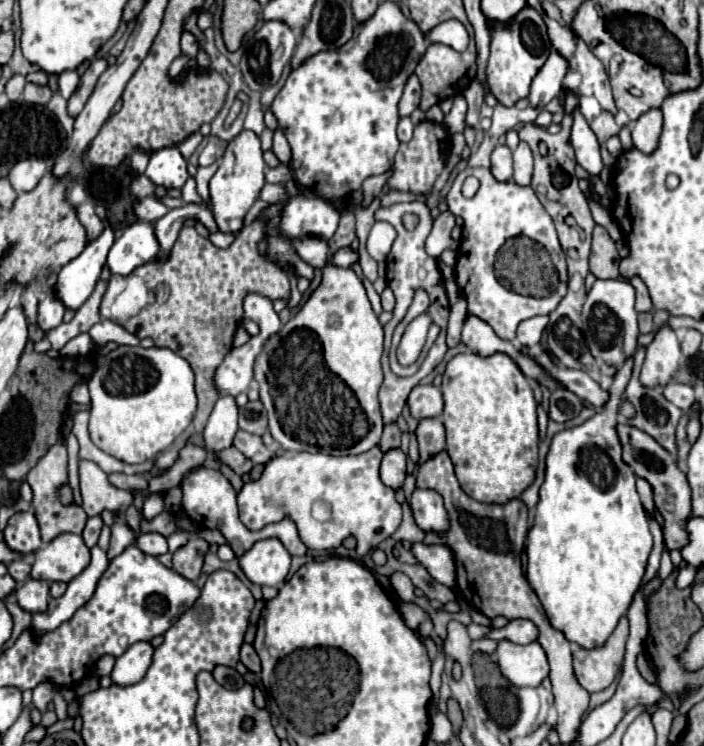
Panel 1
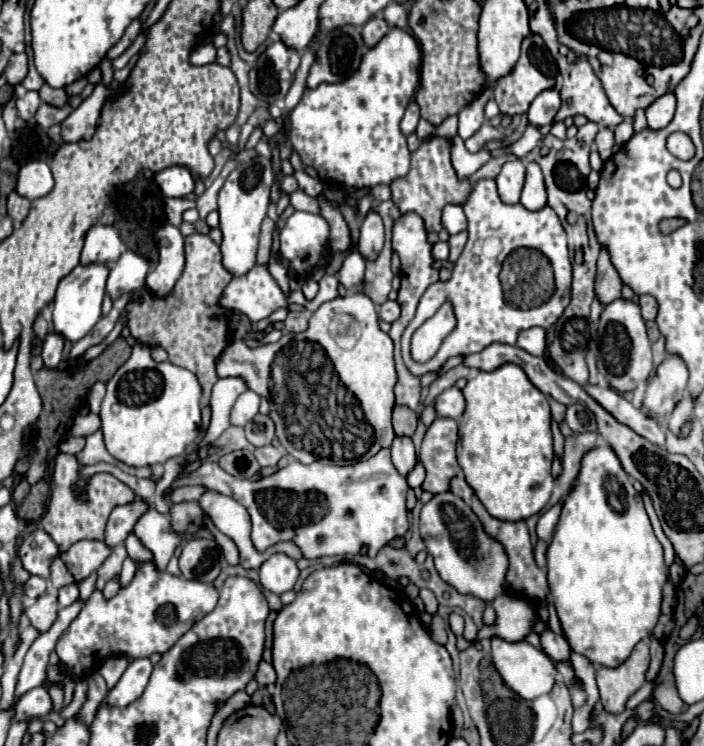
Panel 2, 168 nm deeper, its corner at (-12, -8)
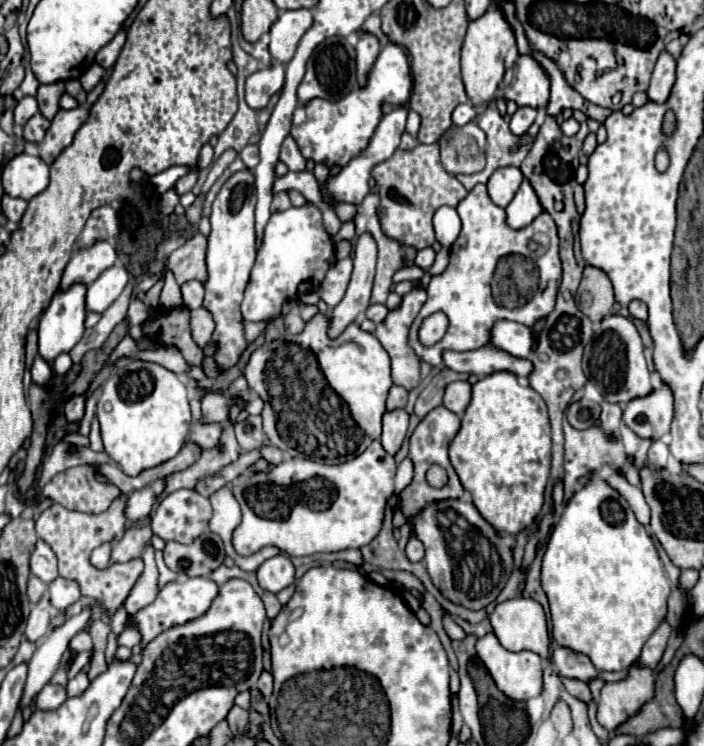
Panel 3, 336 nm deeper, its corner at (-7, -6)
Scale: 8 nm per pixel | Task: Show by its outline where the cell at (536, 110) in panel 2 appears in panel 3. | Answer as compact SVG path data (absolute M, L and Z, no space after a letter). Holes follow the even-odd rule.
M521 106L521 108L517 108L517 112L511 116L511 122L509 122L511 132L517 134L517 136L525 134L525 132L531 128L531 124L535 122L535 116L537 116L537 110L531 108L531 106Z

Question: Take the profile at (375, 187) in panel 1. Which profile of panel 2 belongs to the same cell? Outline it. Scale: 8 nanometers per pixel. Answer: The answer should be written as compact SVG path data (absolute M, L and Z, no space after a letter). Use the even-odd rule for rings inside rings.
M368 212L360 228L356 250L364 260L376 260L382 246L384 246L384 224L376 212Z

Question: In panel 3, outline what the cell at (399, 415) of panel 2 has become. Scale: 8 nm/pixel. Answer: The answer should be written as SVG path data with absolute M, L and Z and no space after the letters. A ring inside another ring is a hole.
M393 386L389 390L387 410L397 410L397 408L405 408L405 406L407 406L407 390L403 390L401 386Z

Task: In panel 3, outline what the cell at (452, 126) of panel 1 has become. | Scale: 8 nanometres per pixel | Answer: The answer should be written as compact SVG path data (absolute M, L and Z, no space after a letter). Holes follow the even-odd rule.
M471 102L459 104L459 106L453 110L453 124L455 124L455 126L465 126L465 124L473 122L475 116L477 116L477 108L475 108Z

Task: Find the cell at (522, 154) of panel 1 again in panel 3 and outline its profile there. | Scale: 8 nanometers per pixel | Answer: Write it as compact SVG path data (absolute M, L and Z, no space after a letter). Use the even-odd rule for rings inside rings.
M523 180L515 198L507 206L507 224L515 230L523 228L523 226L531 224L533 218L539 216L541 212L543 212L543 208L541 208L541 202L539 202L533 186L527 180Z

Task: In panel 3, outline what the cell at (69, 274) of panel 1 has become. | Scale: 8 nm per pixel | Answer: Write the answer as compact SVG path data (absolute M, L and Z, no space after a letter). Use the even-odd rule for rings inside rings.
M75 282L67 290L59 290L53 296L51 304L45 308L45 312L41 316L41 324L39 324L39 354L43 358L47 358L49 364L55 360L55 356L69 352L83 338L85 318L87 318L85 294L87 294L87 284Z

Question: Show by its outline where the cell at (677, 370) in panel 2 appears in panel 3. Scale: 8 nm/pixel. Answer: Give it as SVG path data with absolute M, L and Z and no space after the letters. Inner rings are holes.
M661 382L661 386L651 390L647 396L631 400L623 412L625 424L643 438L661 438L669 432L671 418L673 392L665 382Z

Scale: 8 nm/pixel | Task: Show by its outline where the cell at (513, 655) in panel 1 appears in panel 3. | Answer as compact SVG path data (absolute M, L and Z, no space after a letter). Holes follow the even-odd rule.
M487 634L483 638L477 640L477 654L483 660L483 664L487 666L489 674L493 676L497 688L501 692L505 692L511 700L529 700L533 696L541 694L541 686L543 686L543 666L541 666L541 658L535 652L529 650L521 650L521 652L509 652L505 650L499 640L493 634Z

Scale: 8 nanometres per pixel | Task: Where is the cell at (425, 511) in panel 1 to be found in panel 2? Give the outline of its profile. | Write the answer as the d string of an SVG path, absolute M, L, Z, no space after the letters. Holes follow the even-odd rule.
M452 492L436 494L428 504L422 506L420 536L426 544L428 554L432 554L434 558L434 566L440 578L448 582L450 586L454 586L460 594L468 594L484 602L492 602L496 596L504 594L504 576L508 572L508 556L504 556L504 548L500 548L500 544L496 544L496 540L492 540L492 536L484 532L484 526L480 524L478 516L458 496L454 496Z

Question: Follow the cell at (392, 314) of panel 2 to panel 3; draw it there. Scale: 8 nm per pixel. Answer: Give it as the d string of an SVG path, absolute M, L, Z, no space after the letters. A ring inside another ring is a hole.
M371 304L371 306L367 308L365 316L367 316L369 320L373 320L375 324L379 324L379 322L383 322L383 320L385 320L387 312L389 312L389 308L387 308L385 304Z

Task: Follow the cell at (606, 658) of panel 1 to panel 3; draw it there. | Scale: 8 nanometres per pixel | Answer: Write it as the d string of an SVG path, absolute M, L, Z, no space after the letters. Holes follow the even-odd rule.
M633 662L627 676L617 682L605 682L599 696L597 720L607 730L615 730L653 694L653 670Z

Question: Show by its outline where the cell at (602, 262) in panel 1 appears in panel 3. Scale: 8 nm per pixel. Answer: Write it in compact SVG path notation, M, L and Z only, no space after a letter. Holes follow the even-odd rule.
M585 266L583 280L577 290L577 306L587 314L593 322L601 322L615 304L613 298L613 284L609 276L595 266Z

